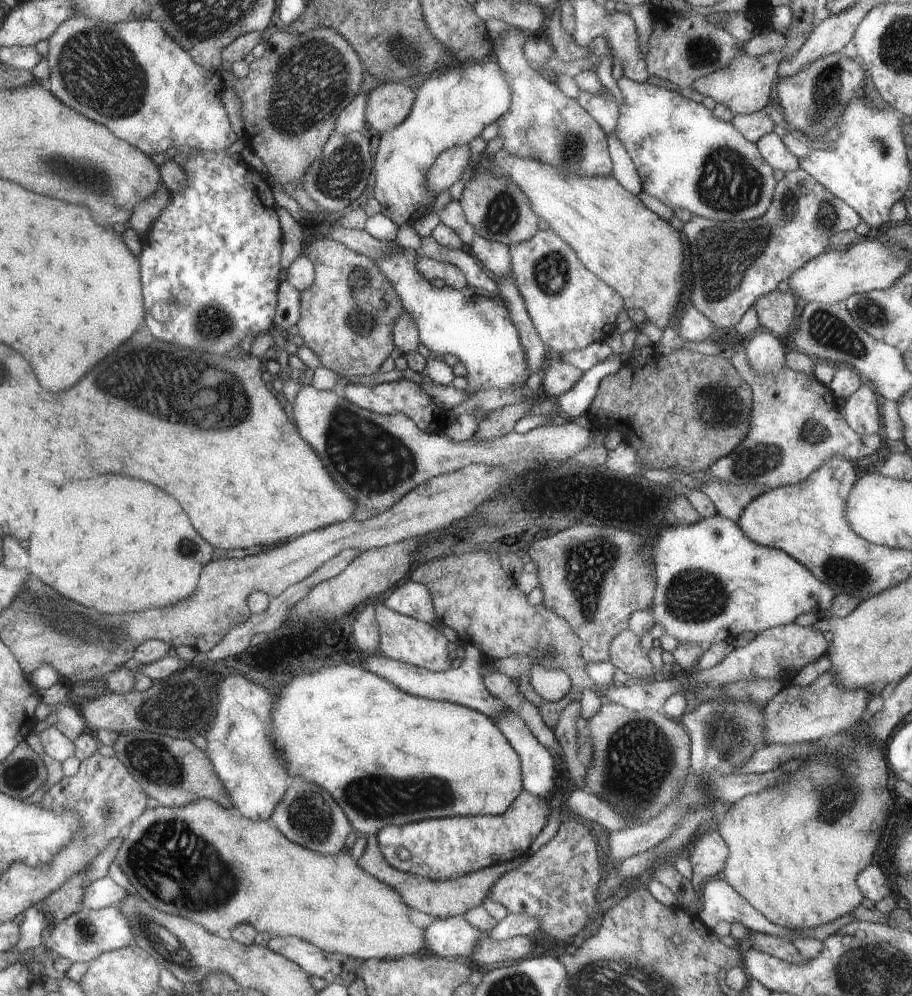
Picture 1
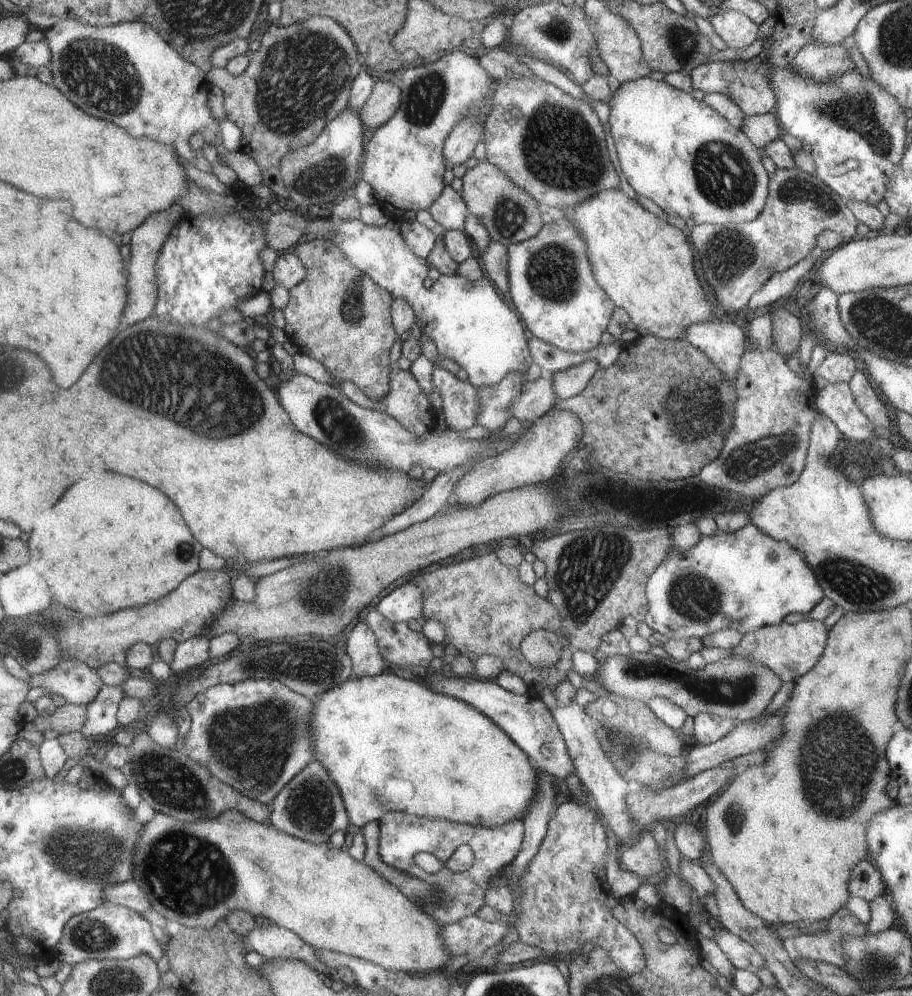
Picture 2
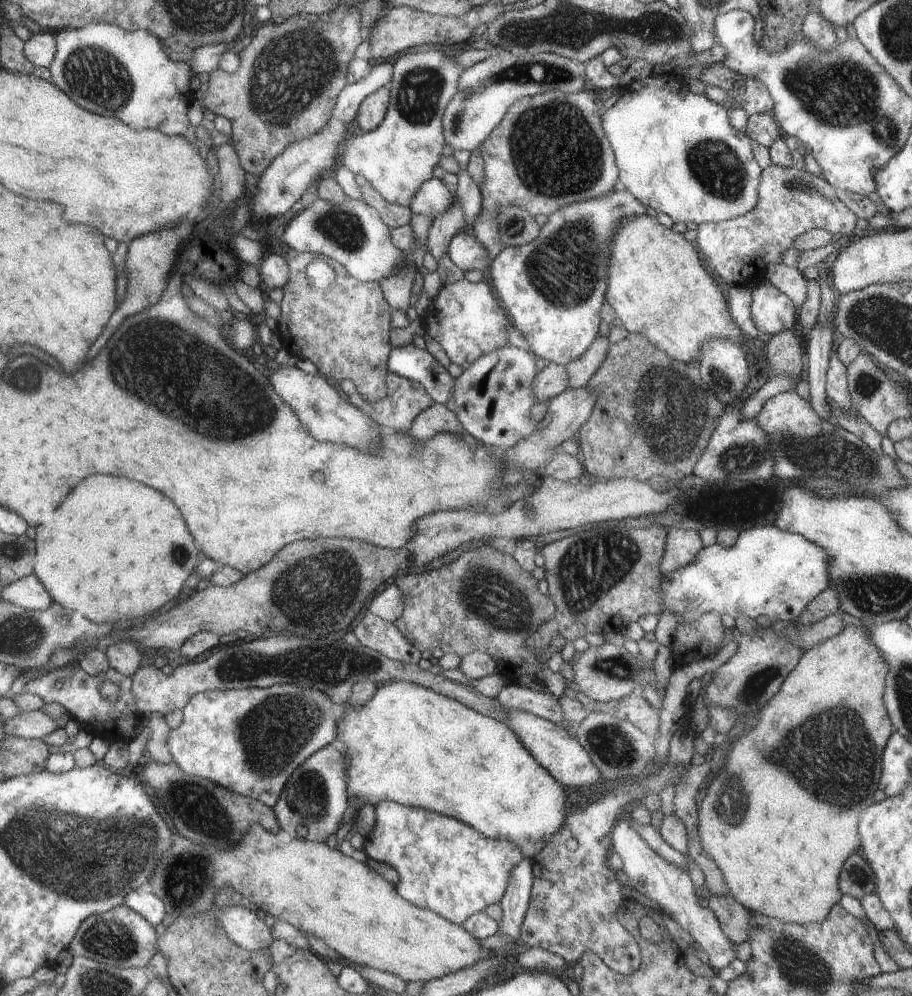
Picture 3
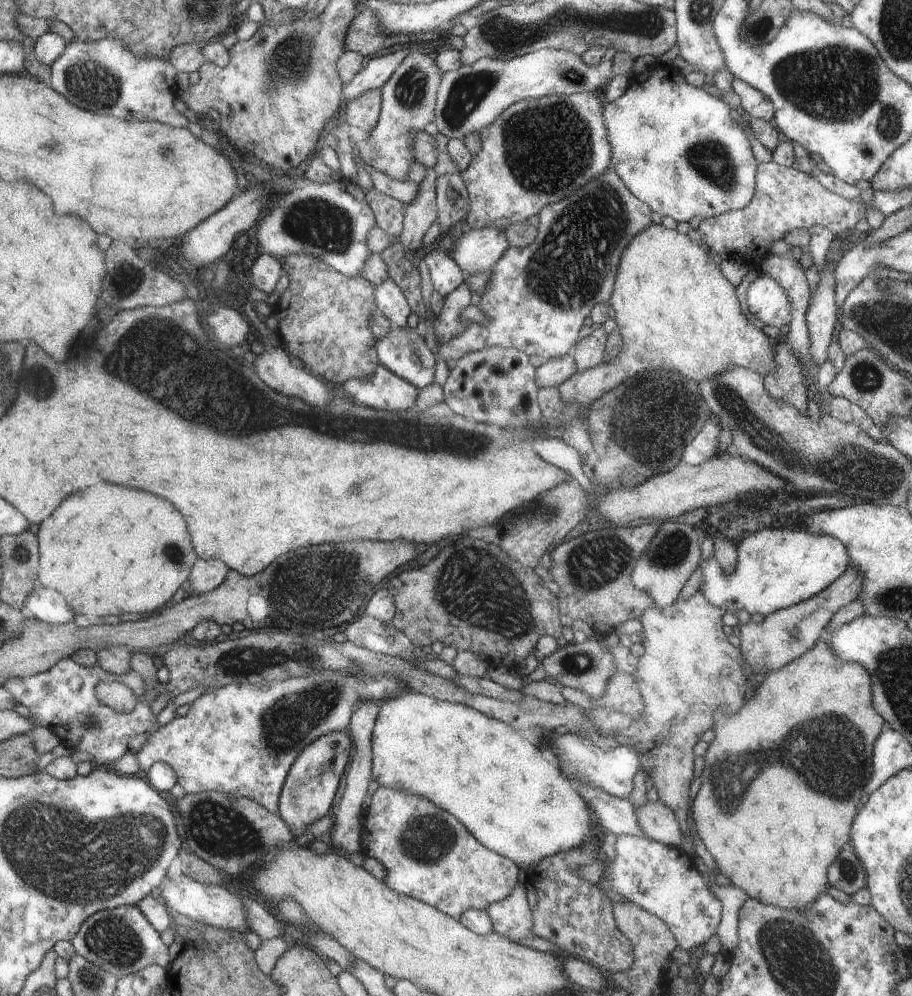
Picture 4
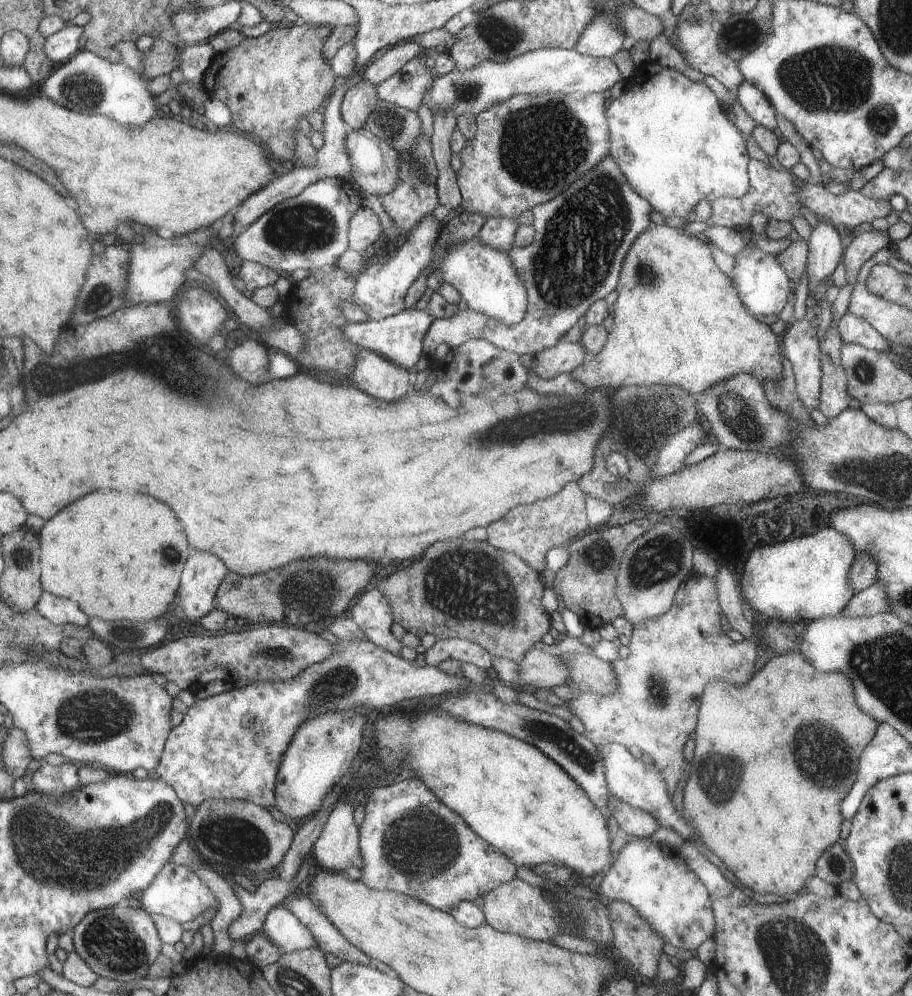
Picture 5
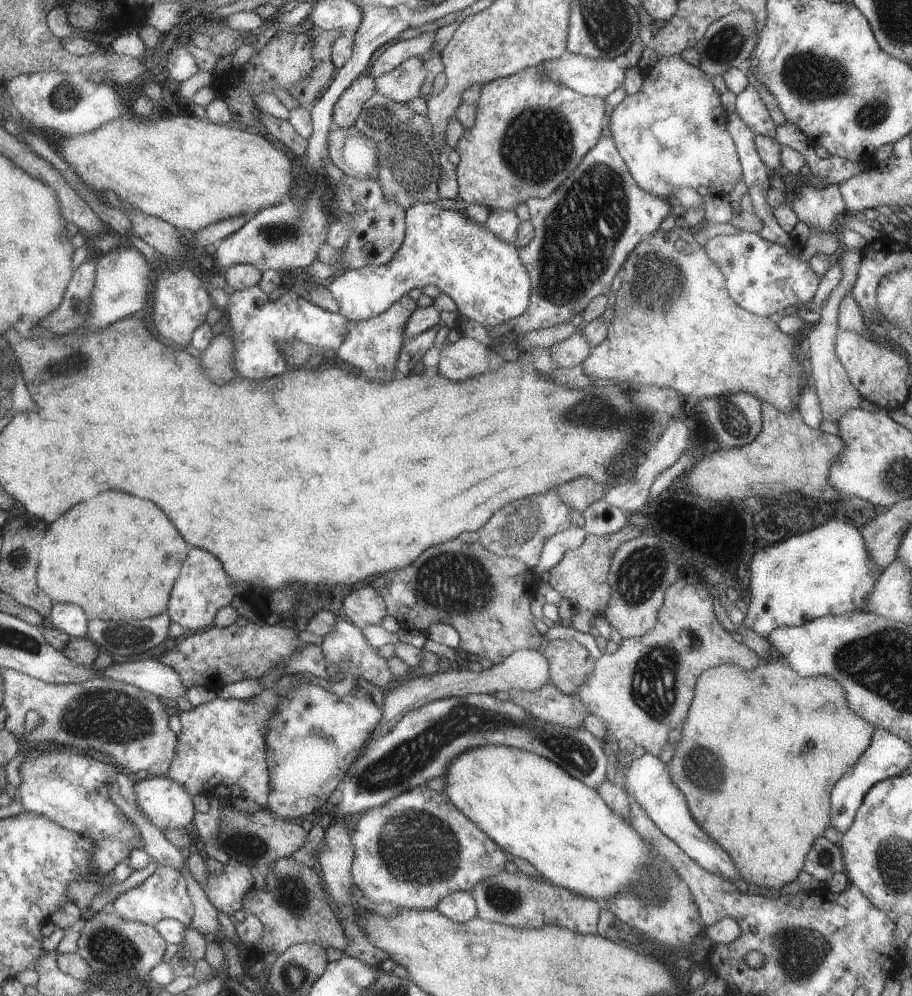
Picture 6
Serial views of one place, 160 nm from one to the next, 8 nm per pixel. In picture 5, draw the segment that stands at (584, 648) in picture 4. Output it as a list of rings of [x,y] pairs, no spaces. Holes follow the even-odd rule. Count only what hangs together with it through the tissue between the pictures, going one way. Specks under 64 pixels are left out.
[[[534,648],[518,665],[520,680],[514,685],[518,690],[551,689],[569,682],[569,664],[560,655]]]

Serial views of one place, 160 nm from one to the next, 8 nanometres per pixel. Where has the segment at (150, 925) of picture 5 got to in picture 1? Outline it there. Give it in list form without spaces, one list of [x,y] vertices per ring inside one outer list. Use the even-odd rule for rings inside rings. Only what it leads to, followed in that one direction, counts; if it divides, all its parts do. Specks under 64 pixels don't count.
[[[115,906],[103,909],[81,909],[61,921],[52,922],[41,933],[43,948],[70,958],[74,962],[91,962],[101,954],[135,943],[129,918]]]

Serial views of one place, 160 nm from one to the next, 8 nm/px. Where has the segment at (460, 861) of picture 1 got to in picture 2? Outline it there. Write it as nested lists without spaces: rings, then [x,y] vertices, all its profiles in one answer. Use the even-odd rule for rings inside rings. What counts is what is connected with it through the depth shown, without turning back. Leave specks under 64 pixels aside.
[[[388,811],[378,823],[379,853],[382,860],[392,868],[429,882],[441,892],[443,898],[438,904],[426,902],[425,908],[422,910],[442,926],[474,915],[479,908],[485,905],[485,892],[488,887],[492,887],[491,878],[517,858],[524,844],[525,836],[525,824],[520,819],[488,828],[446,819],[411,817],[405,812]],[[461,844],[469,844],[474,853],[473,864],[465,872],[454,872],[447,867],[442,867],[436,873],[428,873],[412,862],[412,856],[417,852],[430,852],[438,860],[446,862]]]

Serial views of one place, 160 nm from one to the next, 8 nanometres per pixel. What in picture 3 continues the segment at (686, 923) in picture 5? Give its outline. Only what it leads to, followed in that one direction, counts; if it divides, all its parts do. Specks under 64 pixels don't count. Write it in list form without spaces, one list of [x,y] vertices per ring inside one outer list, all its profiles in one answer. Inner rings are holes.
[[[624,814],[616,820],[612,832],[614,850],[623,862],[623,871],[628,876],[630,886],[638,890],[640,894],[648,896],[659,904],[659,910],[668,914],[680,926],[686,929],[692,936],[699,948],[705,950],[710,957],[710,967],[716,972],[727,967],[736,959],[736,945],[726,938],[726,934],[720,928],[720,922],[716,916],[698,904],[696,888],[686,871],[670,864],[650,846],[633,827],[630,818]]]

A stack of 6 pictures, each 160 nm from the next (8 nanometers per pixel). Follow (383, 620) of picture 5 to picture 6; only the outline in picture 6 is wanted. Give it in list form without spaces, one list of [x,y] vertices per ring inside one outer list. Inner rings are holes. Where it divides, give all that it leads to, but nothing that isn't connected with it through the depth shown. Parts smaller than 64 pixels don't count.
[[[370,585],[348,594],[342,610],[344,618],[361,629],[371,624],[380,625],[388,615],[387,600]]]

